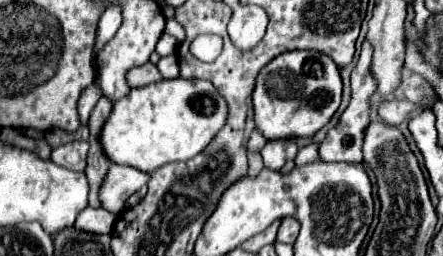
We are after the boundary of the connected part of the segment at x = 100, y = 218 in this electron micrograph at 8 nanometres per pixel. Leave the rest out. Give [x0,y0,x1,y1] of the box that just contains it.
[74,207,116,235]

